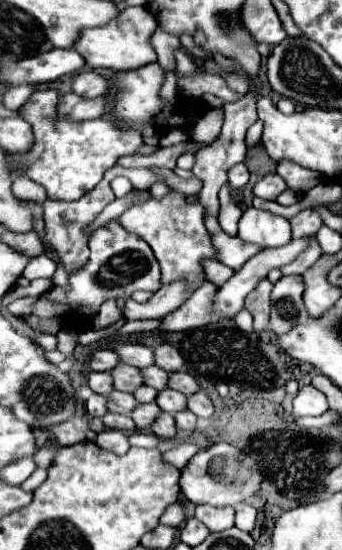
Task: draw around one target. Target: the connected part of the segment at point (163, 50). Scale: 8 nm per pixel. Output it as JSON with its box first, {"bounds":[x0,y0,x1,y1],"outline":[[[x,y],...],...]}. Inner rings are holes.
{"bounds":[151,26,181,70],"outline":[[[157,26],[157,30],[151,36],[151,46],[157,52],[157,62],[163,68],[173,70],[175,68],[175,58],[173,58],[173,50],[181,48],[181,42],[177,36],[165,32],[161,26]]]}

